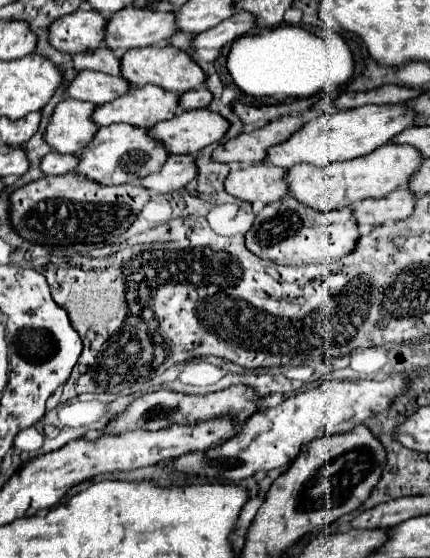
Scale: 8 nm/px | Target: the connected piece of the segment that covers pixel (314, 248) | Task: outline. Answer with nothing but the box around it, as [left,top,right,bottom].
[246,196,358,264]

